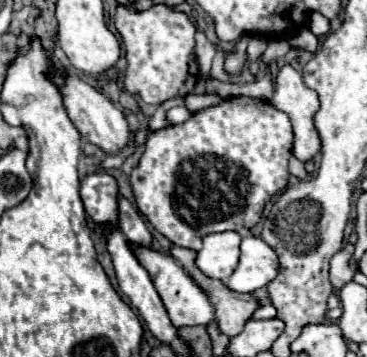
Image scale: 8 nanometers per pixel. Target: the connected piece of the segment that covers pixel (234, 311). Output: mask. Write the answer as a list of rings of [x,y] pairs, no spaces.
[[[170,247],[170,255],[182,263],[184,271],[208,295],[210,303],[214,305],[216,317],[218,317],[218,329],[228,337],[238,335],[242,331],[244,323],[256,311],[256,307],[258,307],[256,299],[248,293],[234,293],[222,281],[216,281],[216,279],[202,275],[202,271],[198,271],[198,267],[194,267],[196,251],[184,249],[184,247]]]

